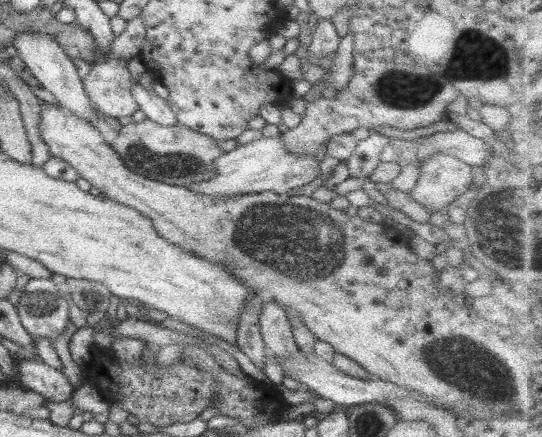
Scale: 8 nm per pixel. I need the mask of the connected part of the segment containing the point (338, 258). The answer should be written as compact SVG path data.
M42 103L39 116L40 135L44 143L48 145L51 155L66 161L68 165L76 170L80 178L89 181L92 186L99 189L102 193L101 195L116 203L133 207L136 211L151 219L157 234L166 241L181 247L184 251L191 251L208 261L223 263L223 266L225 265L229 271L236 273L237 277L239 277L238 280L241 279L241 283L251 287L253 291L257 293L260 293L260 291L272 293L274 295L273 301L285 308L289 314L299 314L302 321L317 339L329 343L338 354L347 355L348 359L352 359L352 361L362 365L374 378L377 377L382 381L394 382L394 385L398 385L402 389L408 389L408 391L416 391L416 393L420 393L420 395L424 395L426 399L429 399L434 406L444 408L457 415L461 421L464 421L465 417L470 417L470 419L494 419L494 417L502 417L500 411L498 411L498 403L484 403L484 399L476 399L476 401L472 399L472 403L462 402L456 387L452 387L449 383L440 383L440 379L436 379L436 375L432 375L432 367L428 367L428 363L424 363L424 357L420 355L420 347L416 347L416 341L420 337L428 335L428 331L436 331L436 327L440 327L444 331L450 331L450 335L444 335L444 339L454 339L456 337L456 302L454 297L441 294L439 277L434 265L412 252L409 246L411 237L407 233L402 233L389 225L367 222L366 219L362 219L358 215L348 216L345 210L334 209L334 207L330 206L330 203L322 203L308 196L288 196L271 191L235 196L211 196L190 191L186 186L177 186L148 179L142 175L132 173L126 167L123 159L117 154L118 151L104 140L102 134L92 124L76 117L65 107L58 106L56 103Z

